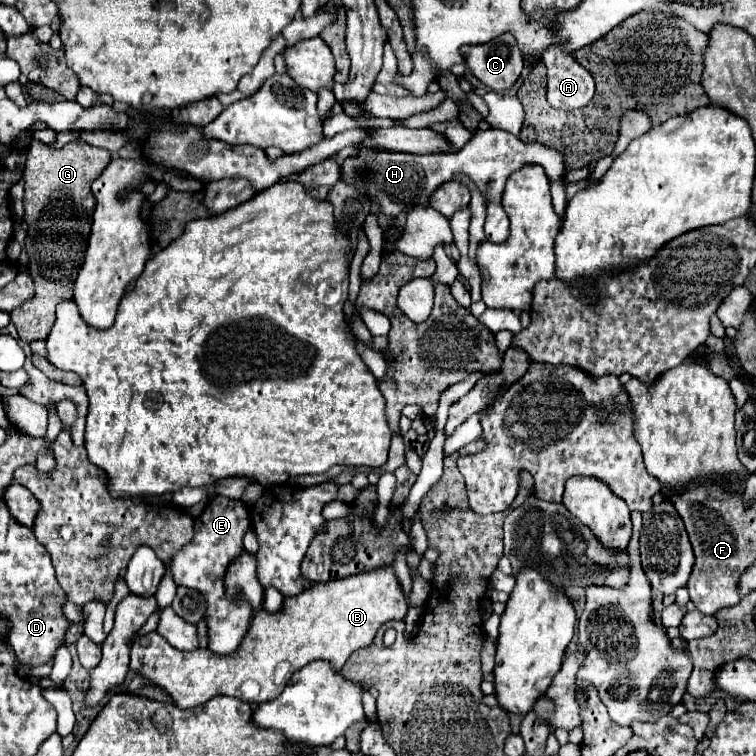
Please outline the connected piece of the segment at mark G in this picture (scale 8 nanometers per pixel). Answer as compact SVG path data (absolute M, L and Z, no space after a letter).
M32 140L28 150L28 160L24 168L24 222L28 224L28 236L24 242L24 250L28 254L28 270L36 286L36 296L30 302L24 302L14 312L10 312L12 322L18 328L18 336L24 342L34 340L46 340L50 334L50 328L56 322L56 306L64 300L72 298L74 290L74 278L82 266L82 256L86 252L86 242L92 226L92 212L96 206L96 198L92 194L90 184L104 172L104 168L110 164L112 156L104 148L90 146L82 140L72 140L62 148L50 148L42 144L40 140Z

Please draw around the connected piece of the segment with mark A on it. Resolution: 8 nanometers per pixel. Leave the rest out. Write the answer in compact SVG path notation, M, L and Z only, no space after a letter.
M552 46L544 50L542 62L548 68L548 102L558 110L584 108L594 96L594 78L568 52Z

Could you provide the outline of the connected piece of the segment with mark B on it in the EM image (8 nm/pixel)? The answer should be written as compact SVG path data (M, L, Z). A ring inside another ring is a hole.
M390 566L390 570L356 574L342 582L312 584L302 594L286 598L282 612L258 612L242 646L230 656L210 654L208 648L180 652L170 648L158 632L150 632L132 642L130 670L160 686L182 710L202 706L214 696L233 696L260 704L278 698L290 676L314 660L326 660L336 672L342 670L348 656L368 646L382 624L404 620L406 612L406 596L398 588Z

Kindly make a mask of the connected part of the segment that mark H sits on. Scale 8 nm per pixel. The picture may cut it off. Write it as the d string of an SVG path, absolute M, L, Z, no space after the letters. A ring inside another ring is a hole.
M478 130L474 134L474 138L466 144L466 148L462 148L458 154L402 154L402 152L362 148L356 158L350 158L344 162L344 180L354 184L364 194L368 194L372 198L372 202L388 218L396 218L402 210L406 210L406 212L412 210L416 206L416 202L428 204L428 198L434 188L452 180L456 172L464 172L466 176L470 176L474 180L474 184L480 190L488 192L488 216L486 216L486 224L484 224L488 240L504 242L510 236L510 228L508 228L508 218L506 218L506 212L502 210L500 198L502 198L504 184L506 184L508 176L514 170L520 170L524 164L538 164L546 170L556 214L564 216L564 210L566 210L566 182L564 182L566 160L564 160L564 156L558 150L546 148L538 142L522 142L520 138L516 138L514 134L504 132L504 130L484 130L484 132ZM360 166L368 166L372 184L364 182L358 176L356 170Z

